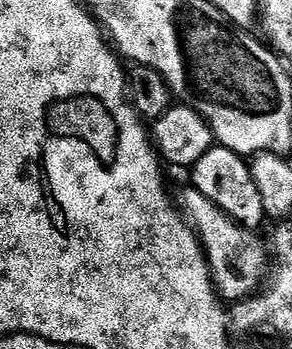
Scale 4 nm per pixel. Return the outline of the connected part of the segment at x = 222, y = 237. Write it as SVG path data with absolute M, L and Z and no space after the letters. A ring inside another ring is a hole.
M186 186L185 195L179 200L205 248L205 258L209 261L209 271L218 295L226 303L236 304L250 294L256 294L271 270L271 254L266 243L264 246L257 232L241 225L228 211L207 200L207 196L203 196L196 186Z

